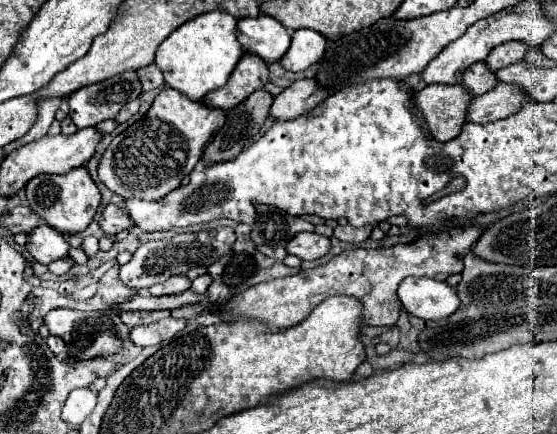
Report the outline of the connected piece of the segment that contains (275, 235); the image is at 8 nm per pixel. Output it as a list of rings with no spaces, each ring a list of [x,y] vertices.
[[[257,206],[257,220],[251,230],[251,240],[259,244],[281,244],[285,246],[299,232],[313,232],[315,226],[299,216],[281,212],[273,206]]]

